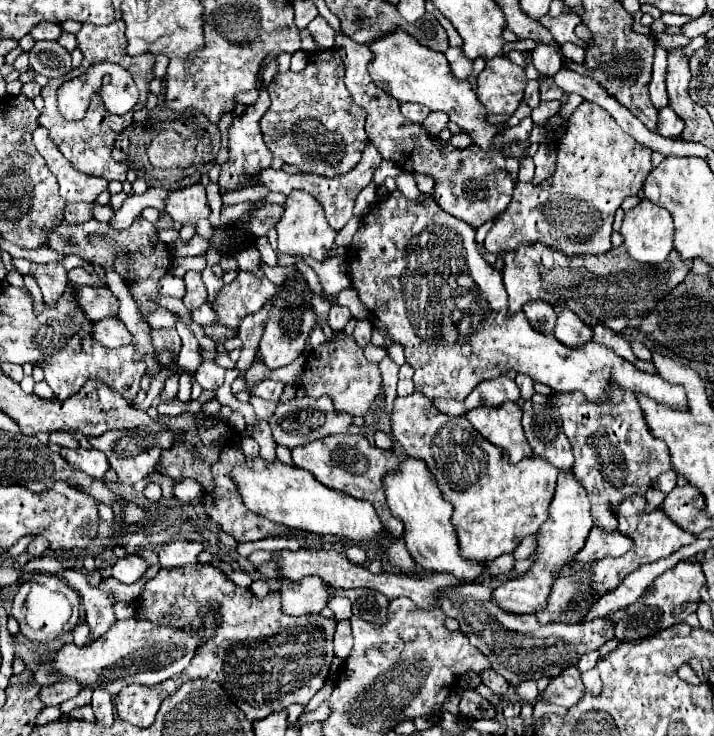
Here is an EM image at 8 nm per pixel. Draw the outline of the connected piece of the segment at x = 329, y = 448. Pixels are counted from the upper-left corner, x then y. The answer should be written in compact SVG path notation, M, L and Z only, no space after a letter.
M336 434L336 436L326 436L324 440L316 440L298 448L292 448L292 462L294 466L302 466L308 470L320 484L344 492L348 496L354 496L358 500L368 500L374 508L376 514L382 522L384 534L390 534L394 538L400 538L404 532L404 526L400 520L396 520L384 500L384 472L392 472L396 464L400 464L400 458L394 452L382 452L380 448L372 446L368 438L358 436L358 434Z

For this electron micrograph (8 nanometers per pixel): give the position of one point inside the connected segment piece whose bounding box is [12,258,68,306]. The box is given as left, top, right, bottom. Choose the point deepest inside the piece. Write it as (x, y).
(52, 278)

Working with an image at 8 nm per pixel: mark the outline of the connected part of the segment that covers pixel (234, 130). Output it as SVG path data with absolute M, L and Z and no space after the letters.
M258 74L256 78L258 78L256 80L256 88L260 92L258 100L254 104L250 104L242 116L234 118L232 124L230 124L230 128L228 128L228 156L230 158L228 158L228 162L222 164L222 168L220 168L220 180L218 180L220 188L224 188L224 190L238 190L240 182L248 180L250 174L262 172L272 162L272 154L268 152L268 148L266 148L266 144L262 140L262 132L260 132L260 118L264 116L264 112L270 106L270 96L268 96L268 86L264 84L262 76Z

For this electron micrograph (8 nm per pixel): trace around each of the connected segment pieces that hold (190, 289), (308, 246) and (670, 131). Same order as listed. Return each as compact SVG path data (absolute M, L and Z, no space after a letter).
M188 270L184 274L184 282L186 282L186 294L182 298L184 306L186 308L200 308L206 302L206 298L208 298L206 286L204 286L204 282L200 278L200 272Z
M292 192L286 202L284 202L284 212L280 222L276 224L278 230L278 250L284 254L292 254L298 258L316 258L316 260L324 260L326 252L330 250L330 246L334 244L336 232L330 228L330 224L326 222L324 210L320 208L320 202L308 194L308 192Z
M662 108L658 114L658 132L662 136L676 138L682 134L682 130L684 130L684 122L680 120L680 116L676 116L672 108Z

